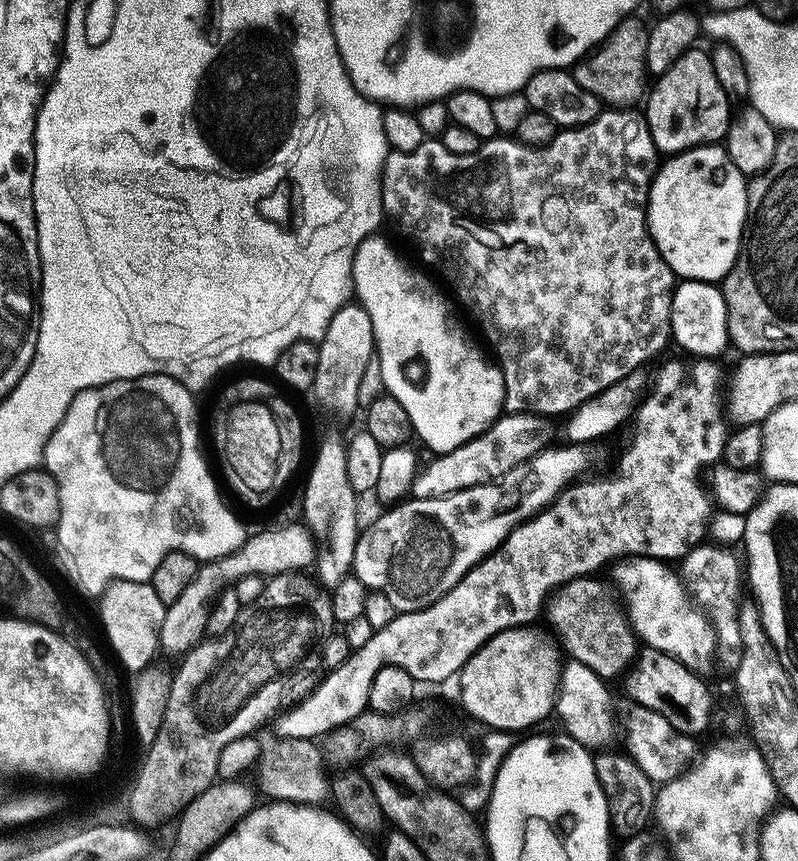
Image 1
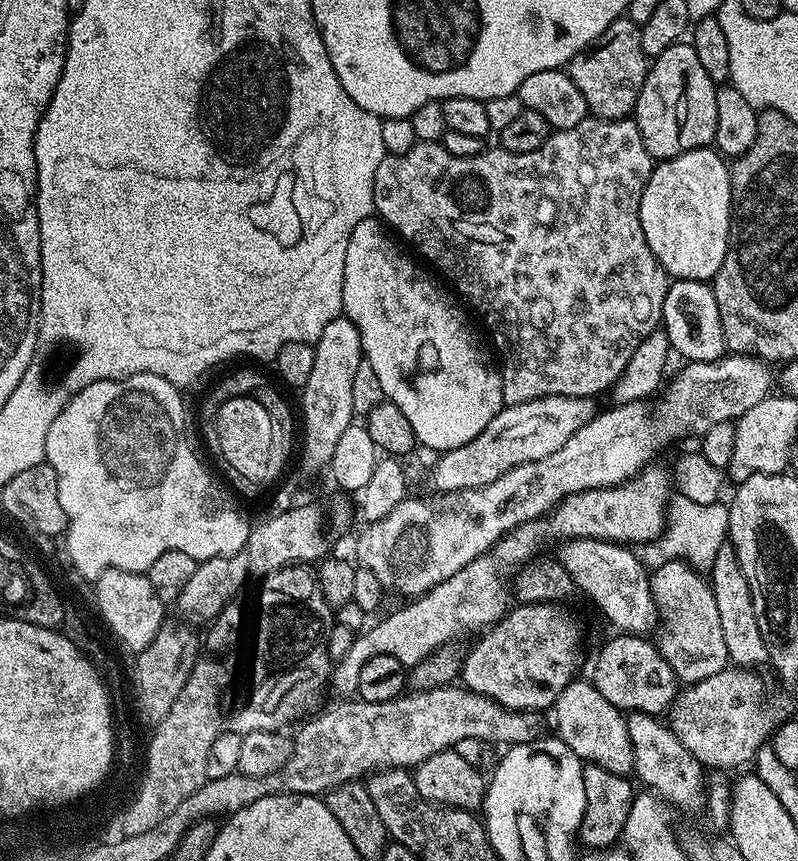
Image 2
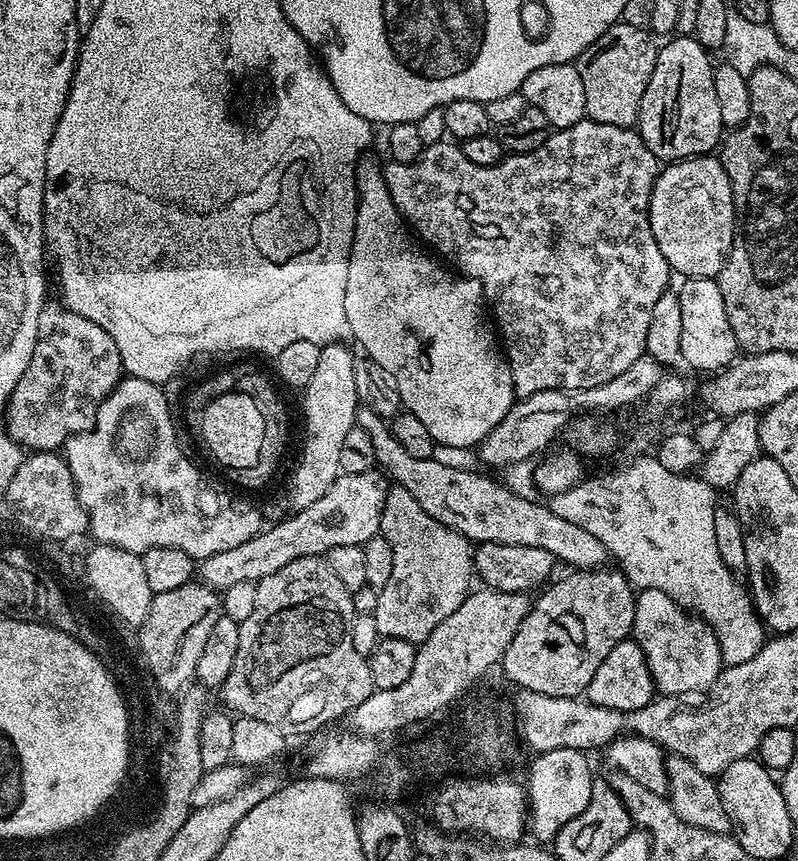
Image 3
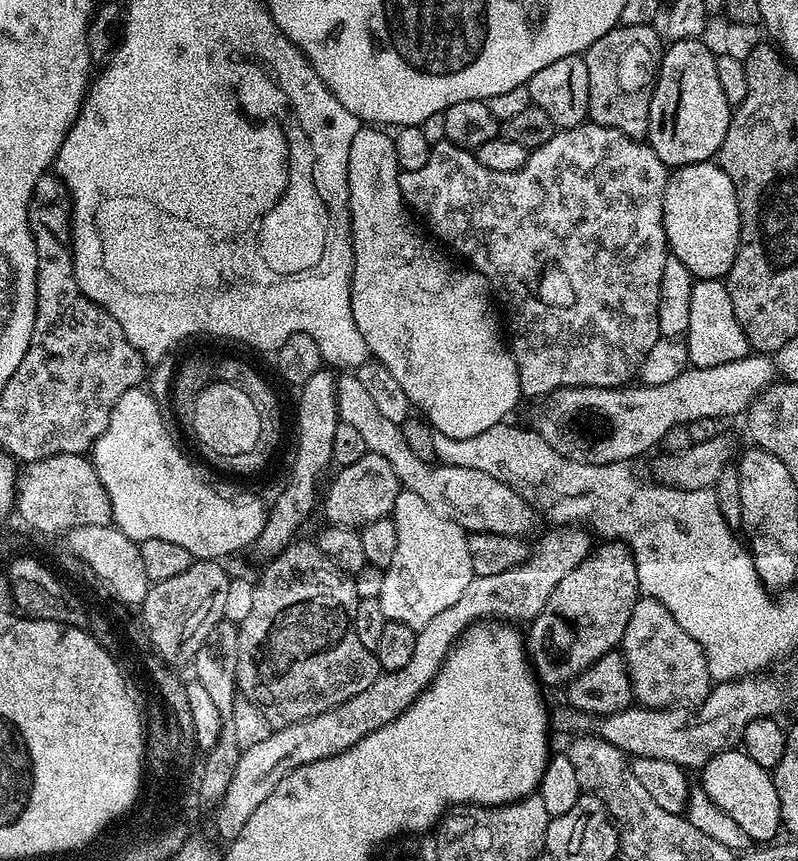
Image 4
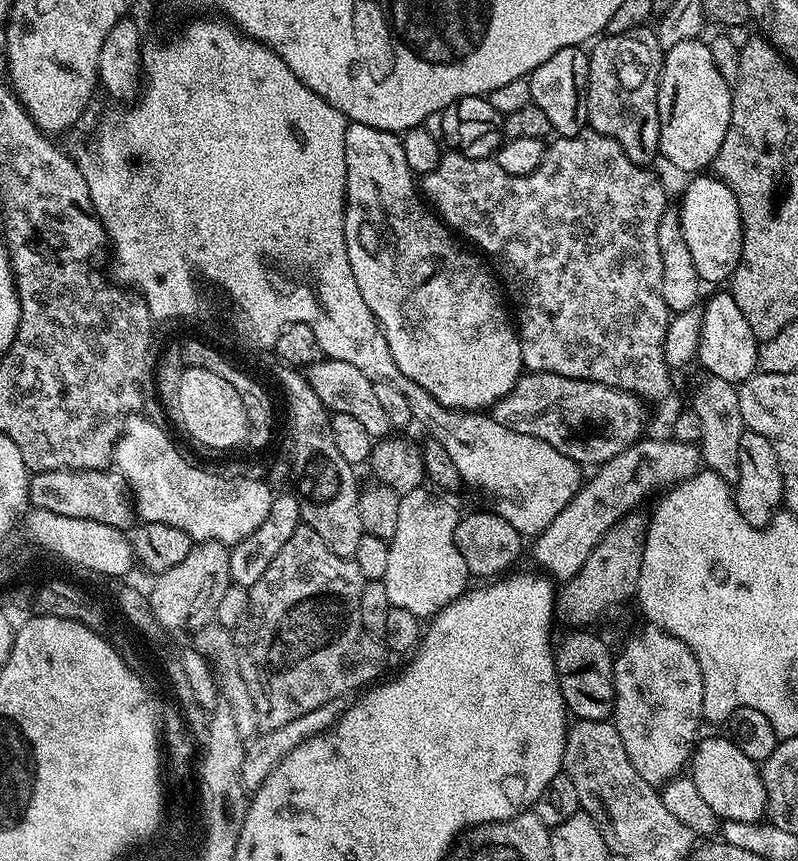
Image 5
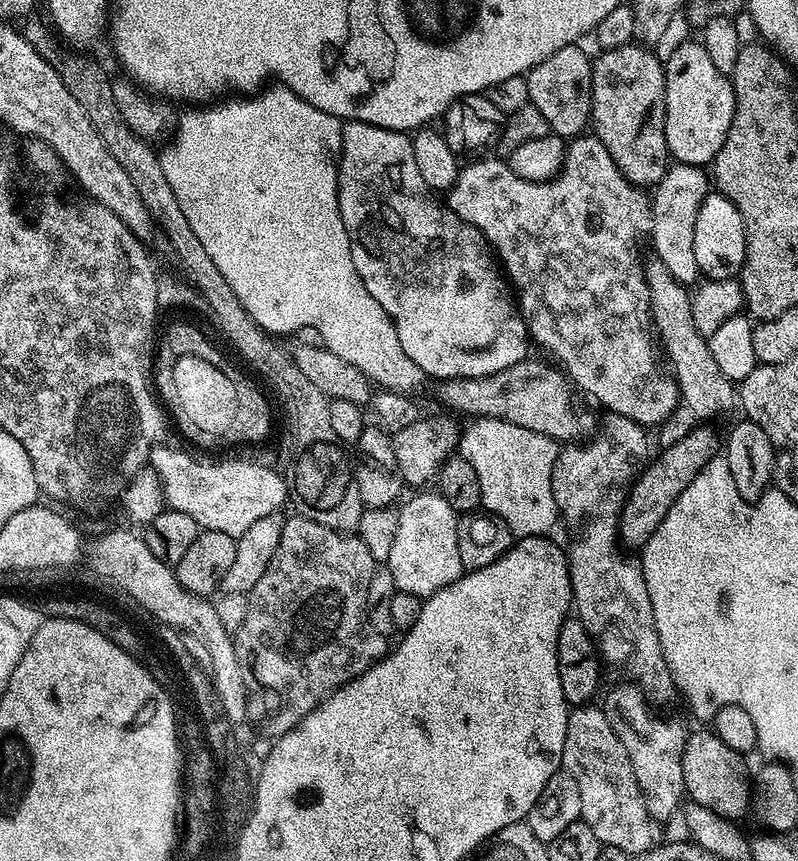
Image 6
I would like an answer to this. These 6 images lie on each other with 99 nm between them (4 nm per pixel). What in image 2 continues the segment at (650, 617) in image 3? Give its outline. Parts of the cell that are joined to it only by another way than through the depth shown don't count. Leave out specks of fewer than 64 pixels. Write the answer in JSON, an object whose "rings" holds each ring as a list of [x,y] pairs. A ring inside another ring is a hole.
{"rings":[[[682,560],[657,564],[650,576],[652,596],[662,613],[658,624],[658,647],[662,658],[666,658],[674,670],[677,681],[685,685],[702,682],[730,664],[714,590],[711,583],[700,576],[703,575],[697,569]]]}

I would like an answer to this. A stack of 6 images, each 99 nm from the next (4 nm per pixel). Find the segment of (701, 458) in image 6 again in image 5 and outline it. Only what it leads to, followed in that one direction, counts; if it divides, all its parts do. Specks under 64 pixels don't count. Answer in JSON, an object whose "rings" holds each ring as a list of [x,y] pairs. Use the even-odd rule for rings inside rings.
{"rings":[[[640,510],[628,512],[590,550],[590,558],[574,574],[571,580],[563,585],[564,589],[559,589],[556,598],[554,616],[572,630],[588,630],[599,620],[607,618],[611,612],[616,612],[629,599],[636,595],[636,587],[640,581],[640,571],[642,570],[642,554],[646,546],[646,534],[648,533],[649,517],[644,516]]]}

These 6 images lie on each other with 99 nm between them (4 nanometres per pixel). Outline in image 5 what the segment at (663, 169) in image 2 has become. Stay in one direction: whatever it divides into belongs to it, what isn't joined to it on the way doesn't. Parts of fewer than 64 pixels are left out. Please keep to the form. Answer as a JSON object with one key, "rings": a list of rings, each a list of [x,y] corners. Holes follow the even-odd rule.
{"rings":[[[696,174],[684,188],[678,211],[686,247],[694,257],[694,270],[698,270],[705,285],[731,281],[742,254],[742,226],[740,211],[734,194],[712,174]]]}

